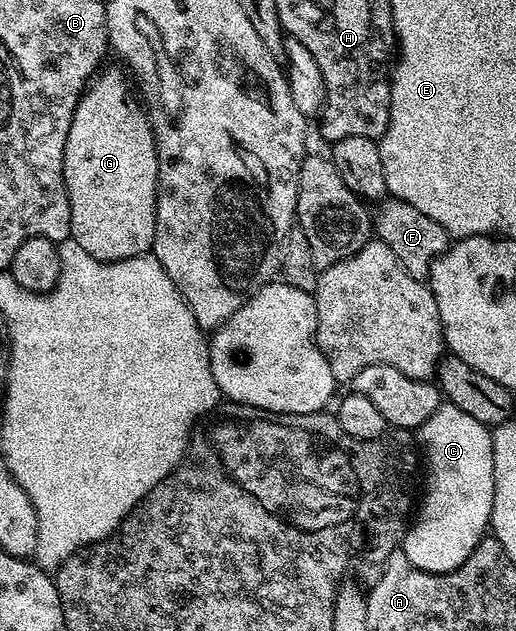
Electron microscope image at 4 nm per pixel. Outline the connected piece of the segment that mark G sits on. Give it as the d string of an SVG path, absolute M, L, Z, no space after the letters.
M119 64L114 65L104 65L87 89L83 91L83 97L80 98L77 108L73 112L73 124L69 124L69 140L65 140L65 164L63 165L63 175L69 196L69 208L71 209L71 238L78 246L85 248L85 252L89 252L89 256L102 262L120 262L126 258L136 258L148 253L154 247L155 209L157 208L157 192L159 191L159 149L155 146L155 132L151 128L151 120L147 117L146 109L140 103L139 106L135 103L135 98L131 95L130 88L127 87L129 78L124 67Z

